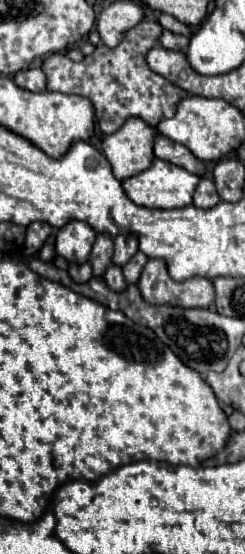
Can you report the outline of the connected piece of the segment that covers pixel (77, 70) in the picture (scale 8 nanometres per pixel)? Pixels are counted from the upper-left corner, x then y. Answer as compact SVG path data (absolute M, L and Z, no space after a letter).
M143 20L125 34L119 46L97 46L95 52L85 56L81 62L73 62L59 52L51 54L43 60L47 90L89 98L95 106L95 116L103 134L117 132L117 128L121 128L121 124L131 116L143 118L147 124L157 126L165 116L173 116L173 112L177 112L177 104L187 96L183 88L177 88L171 80L153 72L145 60L147 52L159 44L161 34L163 28L159 22Z

